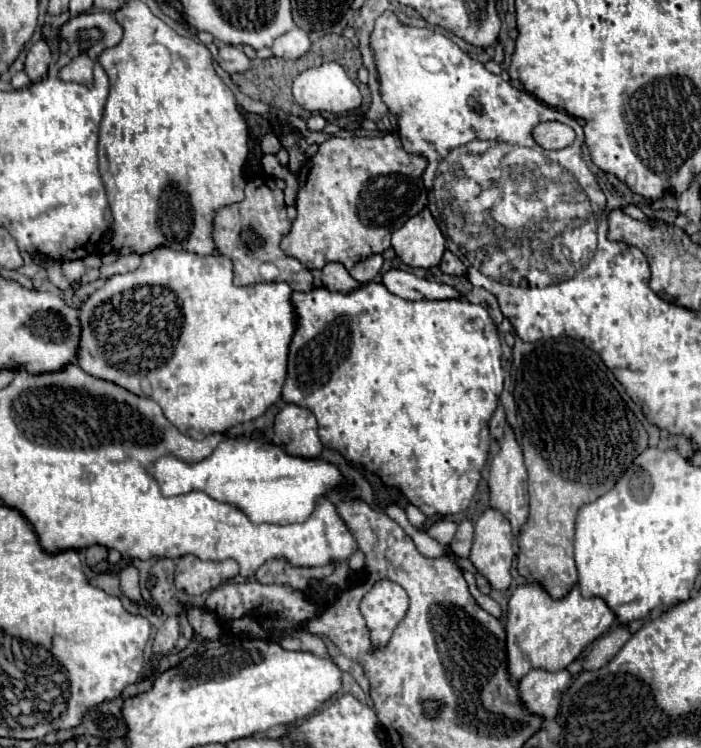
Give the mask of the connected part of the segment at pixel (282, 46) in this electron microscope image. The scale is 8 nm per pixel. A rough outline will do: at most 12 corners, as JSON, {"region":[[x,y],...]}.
{"region":[[294,27],[272,45],[274,57],[298,57],[310,47],[308,33]]}

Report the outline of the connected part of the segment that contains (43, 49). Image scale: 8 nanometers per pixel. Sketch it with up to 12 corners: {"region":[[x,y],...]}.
{"region":[[36,41],[26,55],[26,75],[34,83],[46,75],[50,47]]}

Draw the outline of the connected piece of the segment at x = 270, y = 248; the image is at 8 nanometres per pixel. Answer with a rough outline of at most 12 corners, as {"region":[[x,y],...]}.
{"region":[[272,177],[246,185],[244,201],[218,209],[214,245],[234,263],[234,283],[278,281],[314,289],[312,273],[280,249],[290,231]]}

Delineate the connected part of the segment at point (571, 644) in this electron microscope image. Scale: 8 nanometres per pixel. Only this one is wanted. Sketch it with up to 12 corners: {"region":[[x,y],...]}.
{"region":[[540,585],[508,601],[508,675],[566,669],[614,625],[574,587]]}

